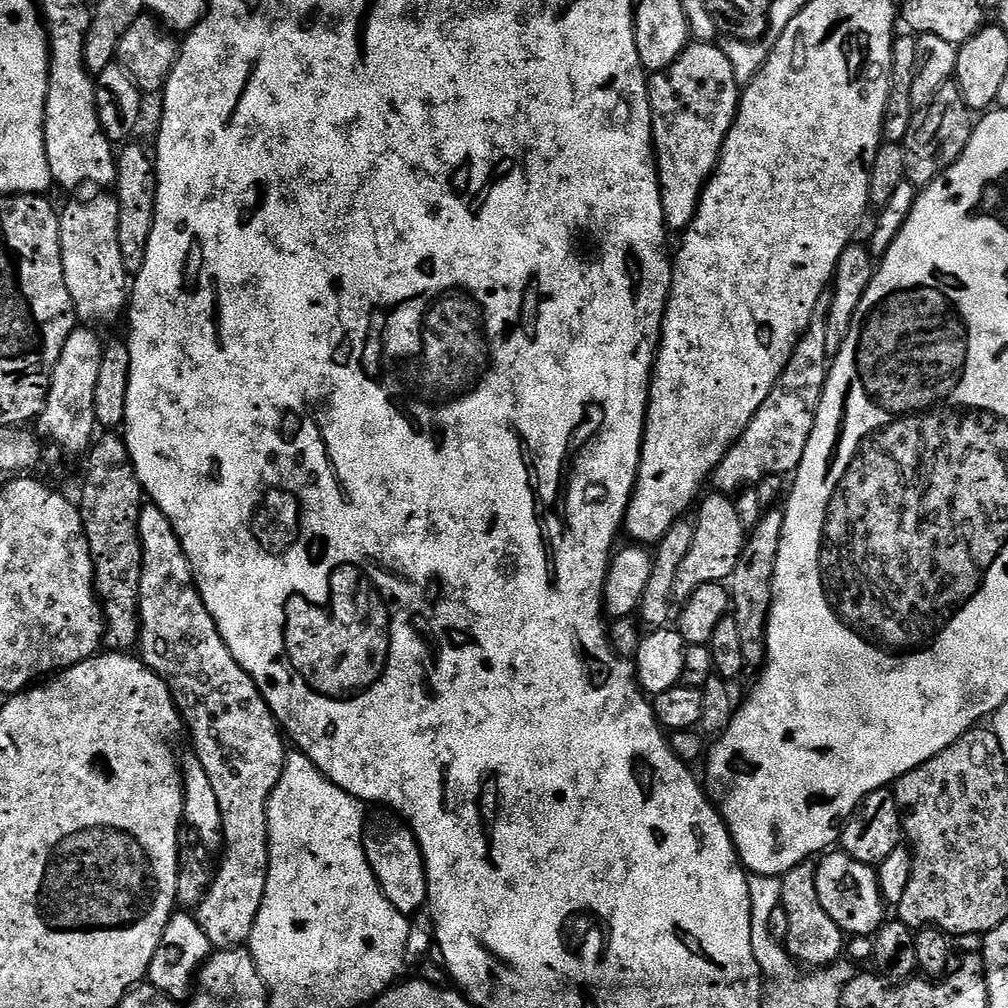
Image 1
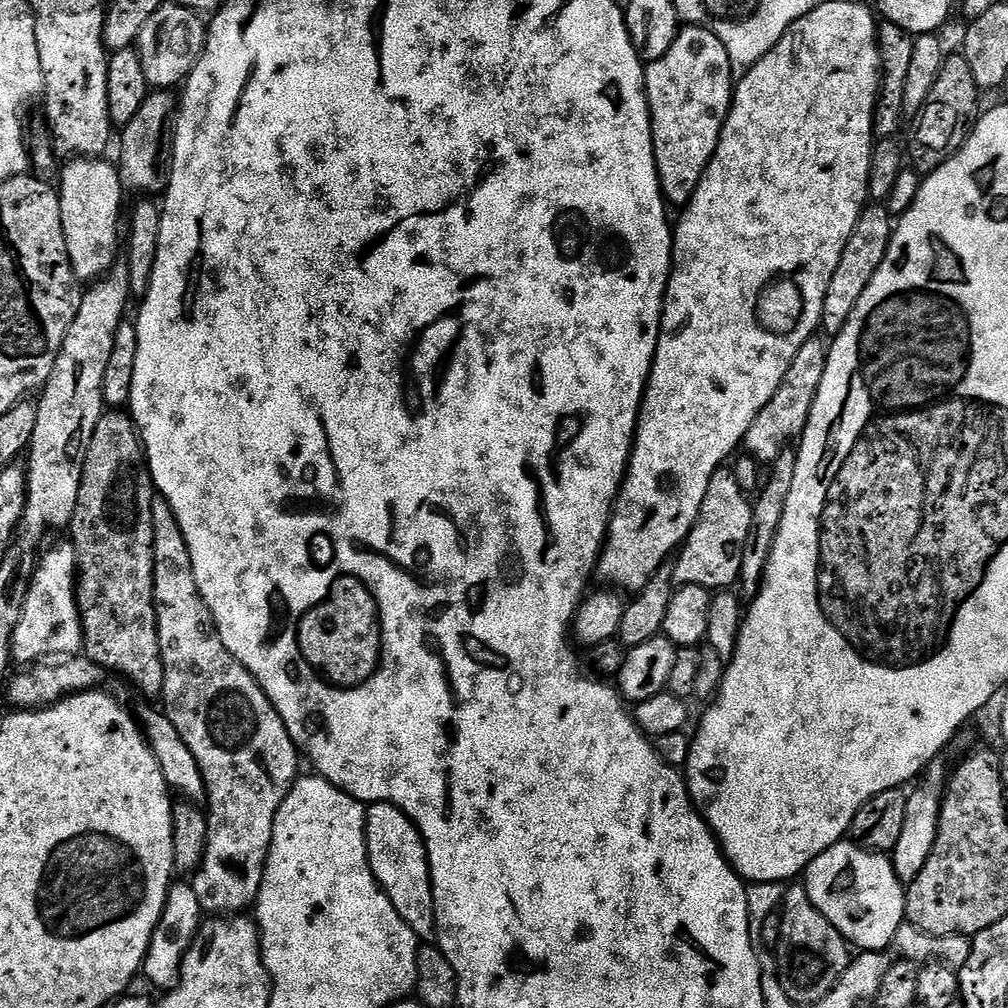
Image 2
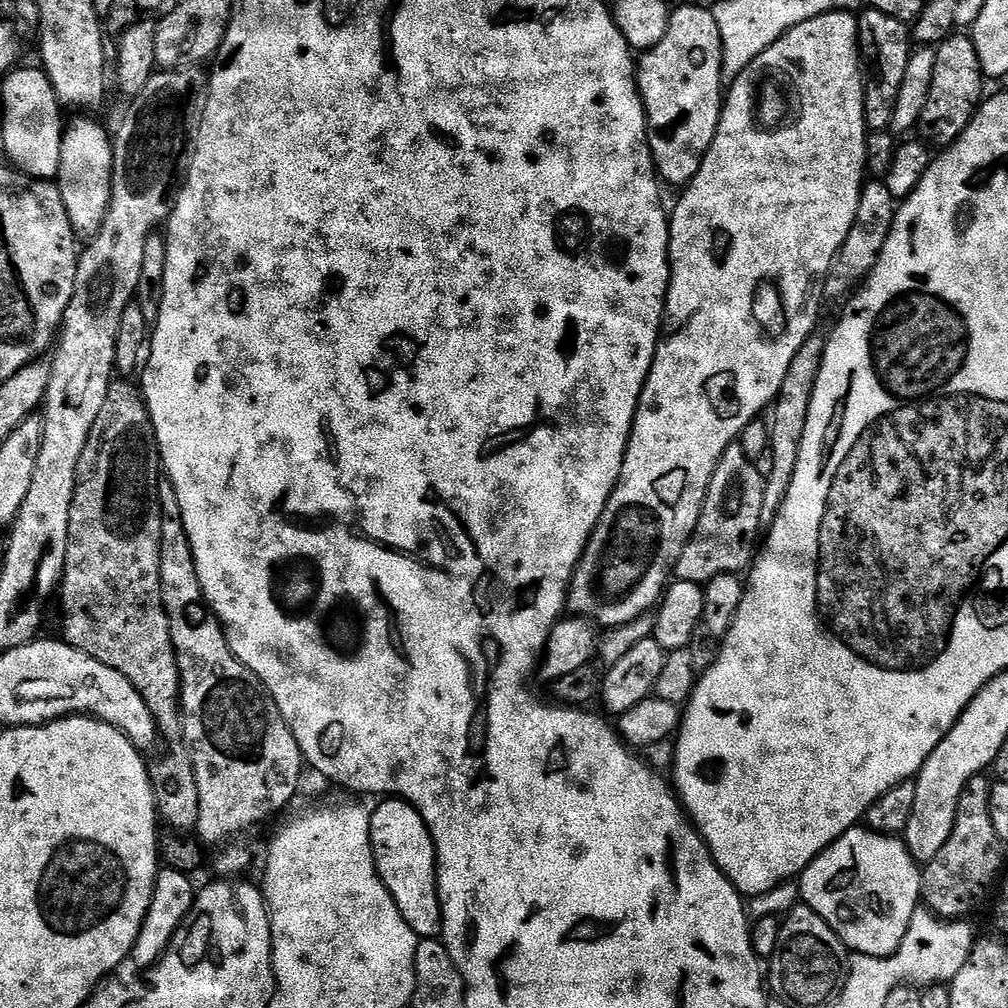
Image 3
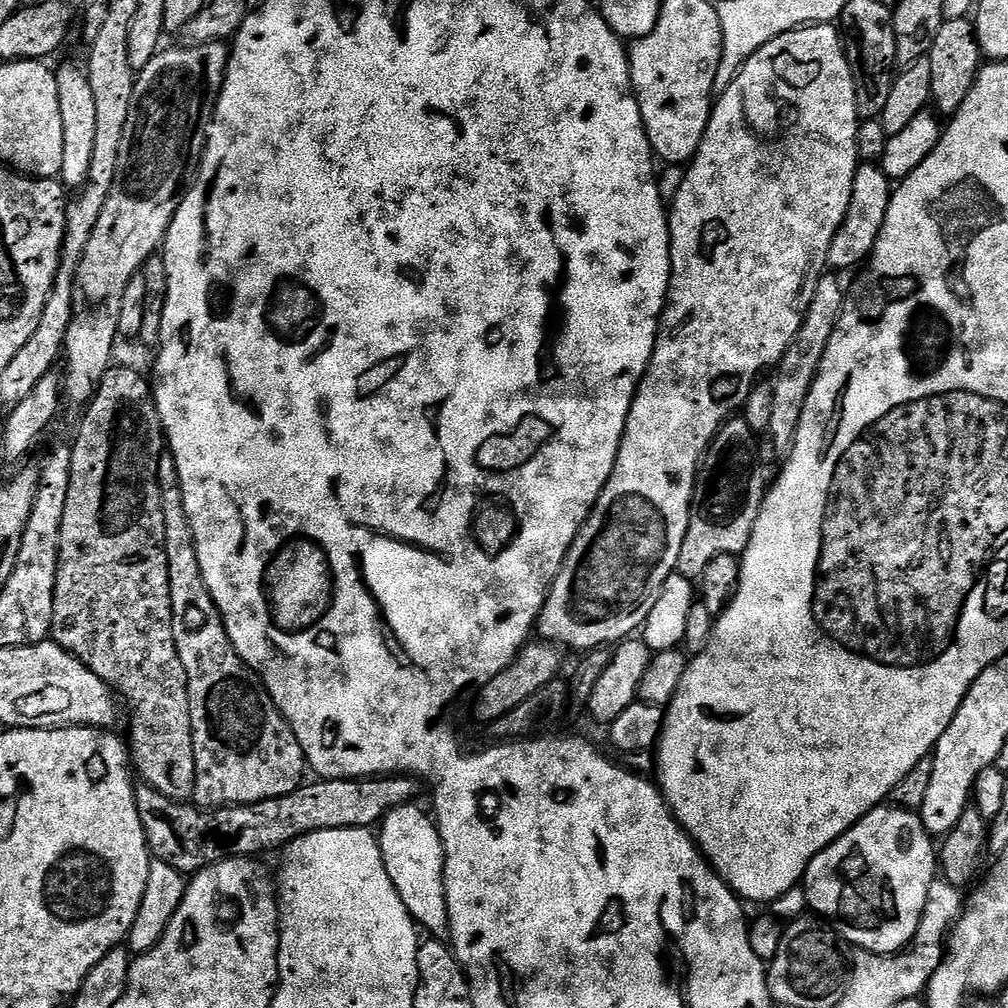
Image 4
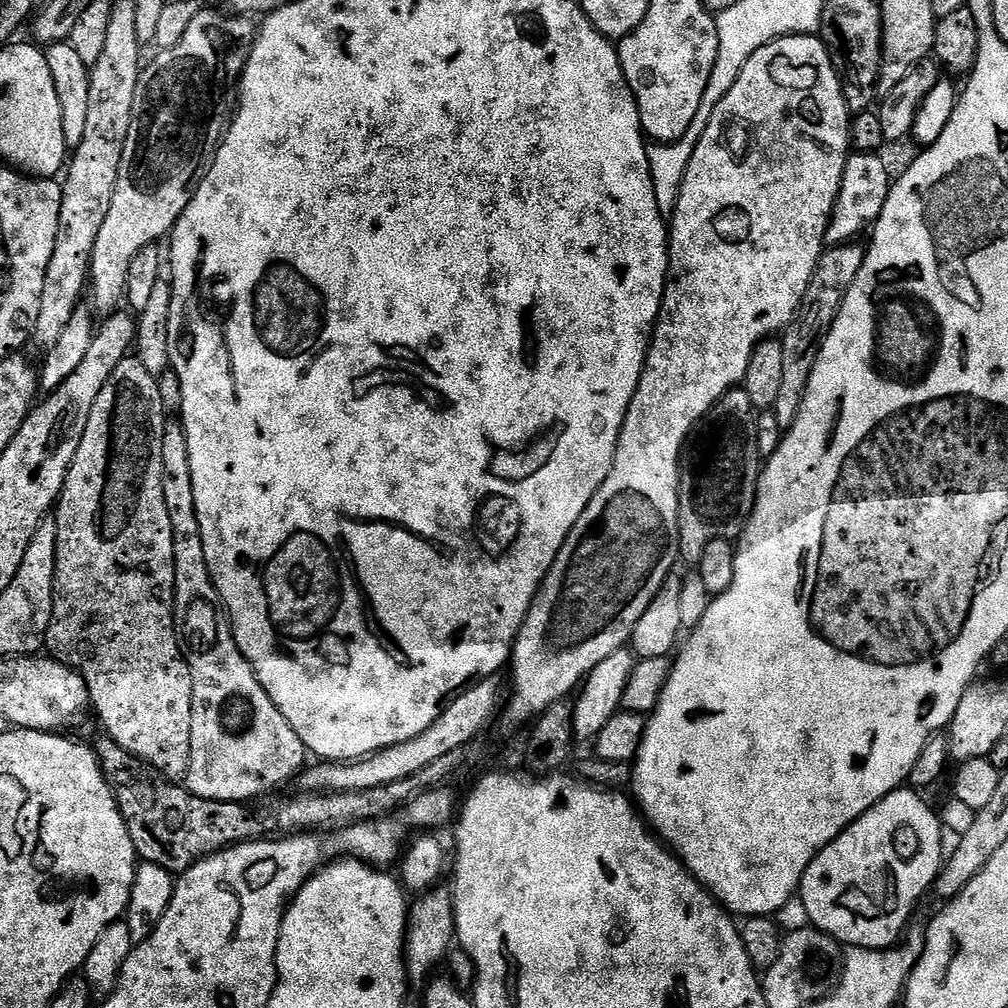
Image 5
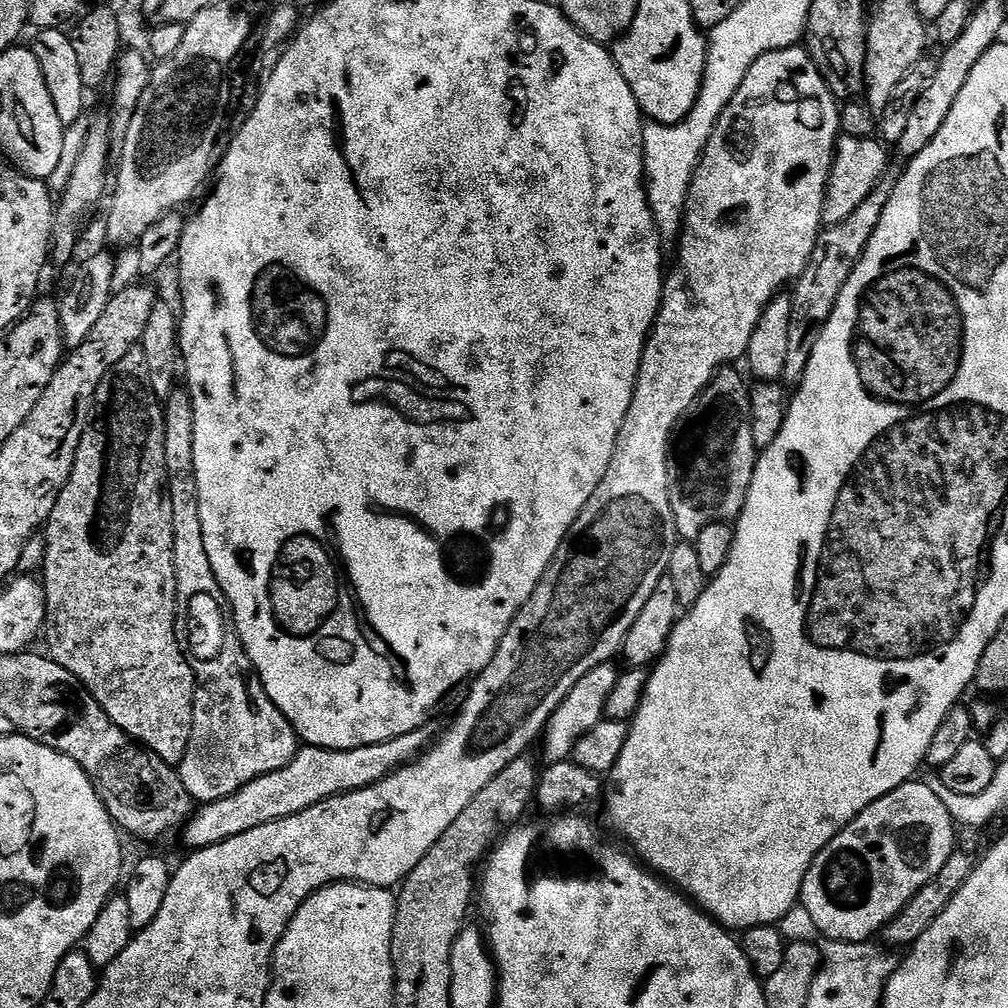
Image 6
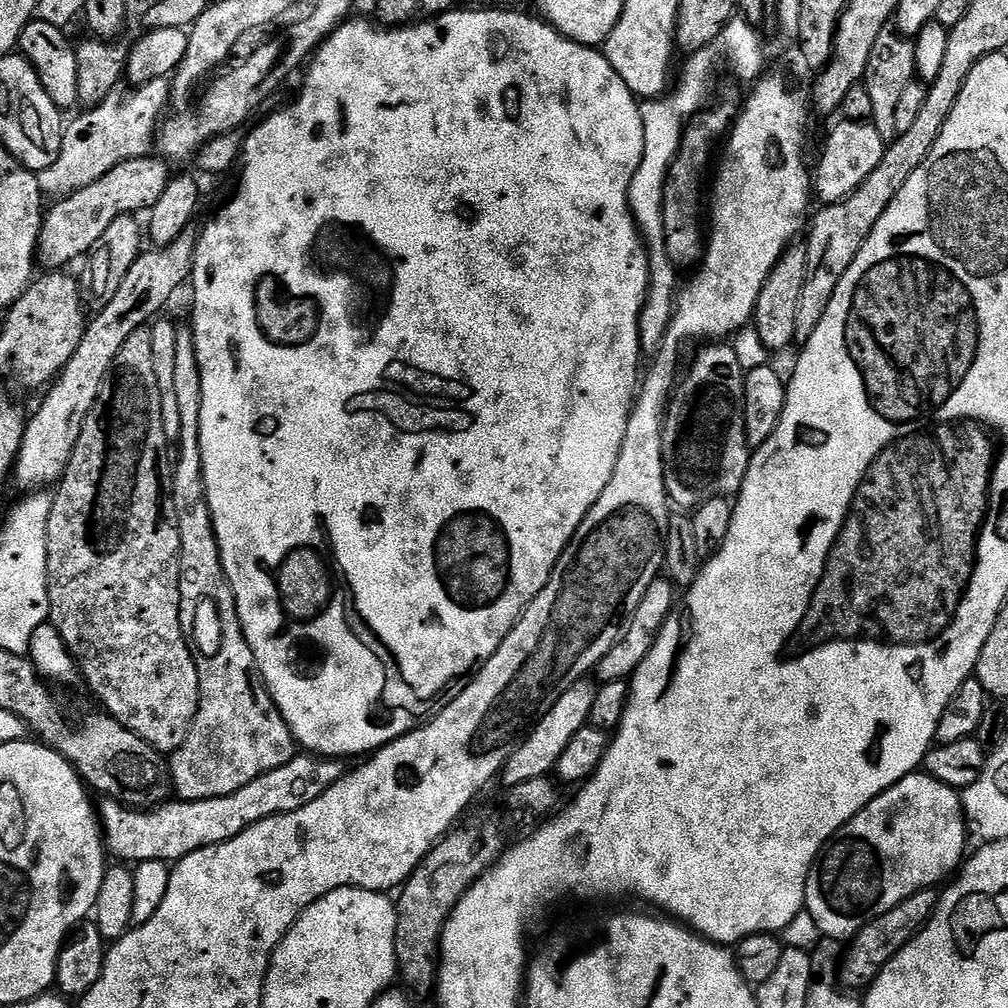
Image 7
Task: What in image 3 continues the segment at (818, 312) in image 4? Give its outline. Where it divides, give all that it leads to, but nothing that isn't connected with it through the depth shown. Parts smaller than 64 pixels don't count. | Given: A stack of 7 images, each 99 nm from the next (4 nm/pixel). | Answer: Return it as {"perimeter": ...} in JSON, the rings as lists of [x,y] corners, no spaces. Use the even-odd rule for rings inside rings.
{"perimeter":[[[813,334],[804,343],[802,350],[794,354],[794,362],[790,362],[790,370],[786,374],[786,382],[782,382],[782,390],[776,395],[771,405],[770,449],[774,452],[774,467],[769,477],[764,478],[762,494],[761,525],[771,526],[786,502],[786,494],[790,490],[790,482],[794,482],[794,470],[798,466],[798,454],[802,450],[802,434],[806,434],[806,418],[810,414],[810,398],[814,394],[814,386],[818,382],[818,374],[824,357],[826,340],[823,335]]]}

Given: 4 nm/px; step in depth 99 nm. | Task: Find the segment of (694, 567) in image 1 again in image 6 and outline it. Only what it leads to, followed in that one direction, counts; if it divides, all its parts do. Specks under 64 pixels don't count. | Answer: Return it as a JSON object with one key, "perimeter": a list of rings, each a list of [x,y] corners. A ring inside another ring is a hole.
{"perimeter":[[[720,369],[697,398],[690,418],[676,425],[670,445],[668,492],[676,535],[684,542],[695,542],[698,534],[714,522],[739,520],[746,494],[750,494],[758,449],[750,422],[750,384],[738,369]]]}

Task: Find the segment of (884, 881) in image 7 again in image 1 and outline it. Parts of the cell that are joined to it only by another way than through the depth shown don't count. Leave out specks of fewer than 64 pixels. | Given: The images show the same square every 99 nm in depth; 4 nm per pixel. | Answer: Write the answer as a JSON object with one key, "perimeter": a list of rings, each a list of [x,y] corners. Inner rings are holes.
{"perimeter":[[[832,850],[816,864],[818,898],[842,931],[852,938],[871,937],[886,919],[886,905],[876,877],[876,868],[847,856],[843,850]]]}

